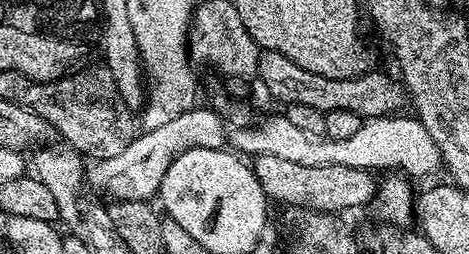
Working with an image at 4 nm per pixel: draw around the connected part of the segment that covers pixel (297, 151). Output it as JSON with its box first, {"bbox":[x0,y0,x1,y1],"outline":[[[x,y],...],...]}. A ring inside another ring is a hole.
{"bbox":[230,113,442,180],"outline":[[[280,113],[280,115],[272,115],[269,119],[262,120],[260,124],[257,122],[255,125],[233,130],[230,143],[237,152],[245,156],[249,155],[248,157],[273,155],[283,157],[284,160],[298,165],[314,165],[315,167],[346,165],[363,171],[372,171],[377,169],[376,167],[388,167],[384,169],[397,169],[413,180],[420,179],[423,175],[432,175],[436,170],[439,172],[442,164],[438,145],[434,145],[434,137],[426,133],[419,119],[415,117],[407,119],[406,116],[407,114],[397,113],[379,115],[376,119],[365,119],[358,133],[353,133],[346,141],[334,141],[323,134],[315,135],[297,129],[290,122],[287,114]]]}

